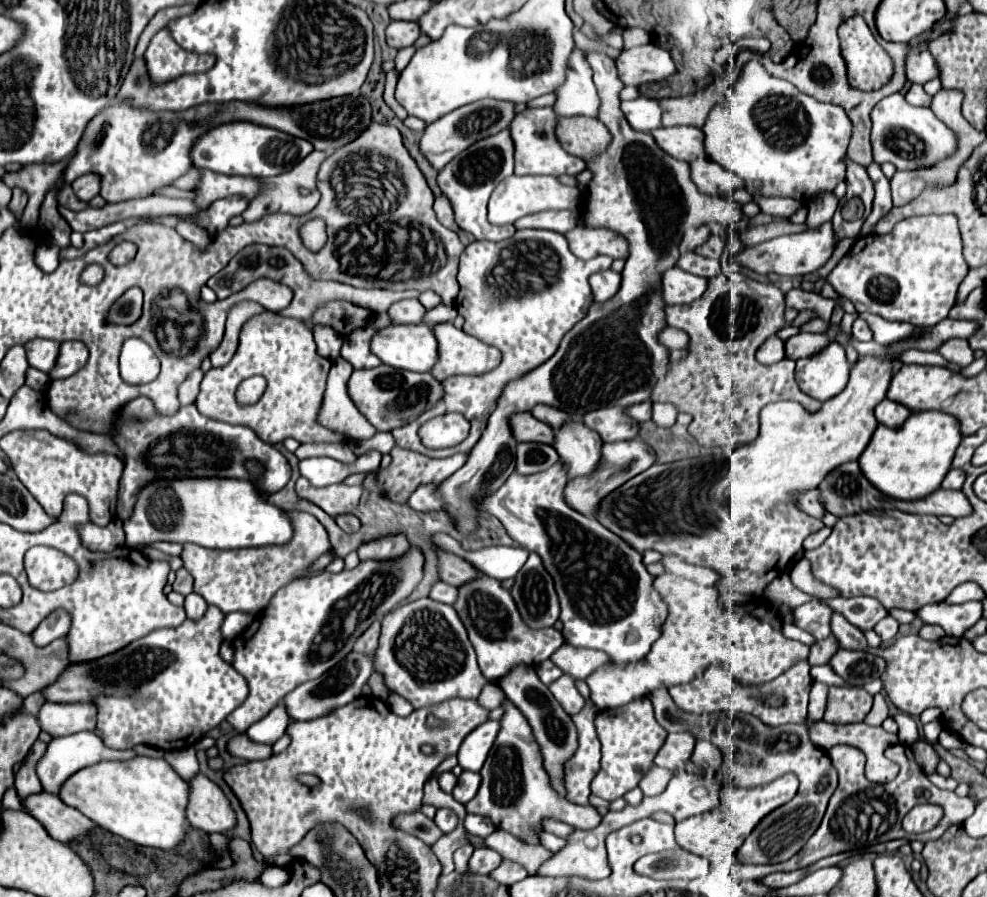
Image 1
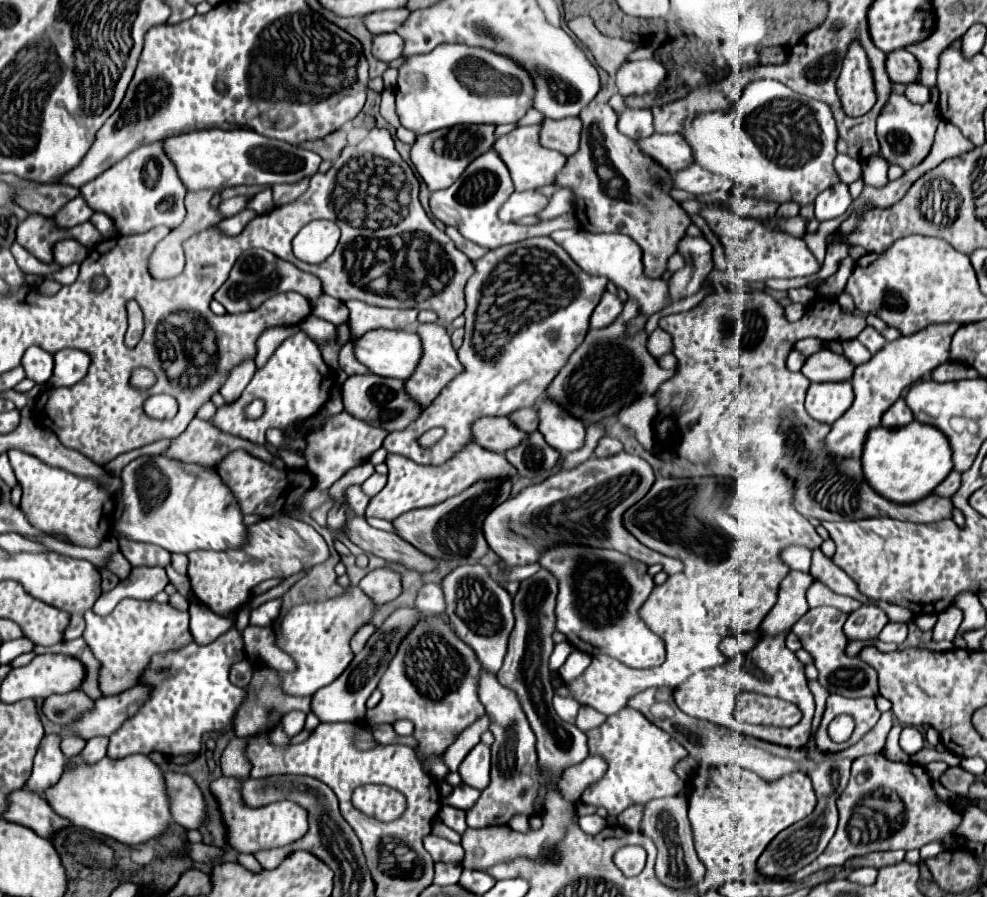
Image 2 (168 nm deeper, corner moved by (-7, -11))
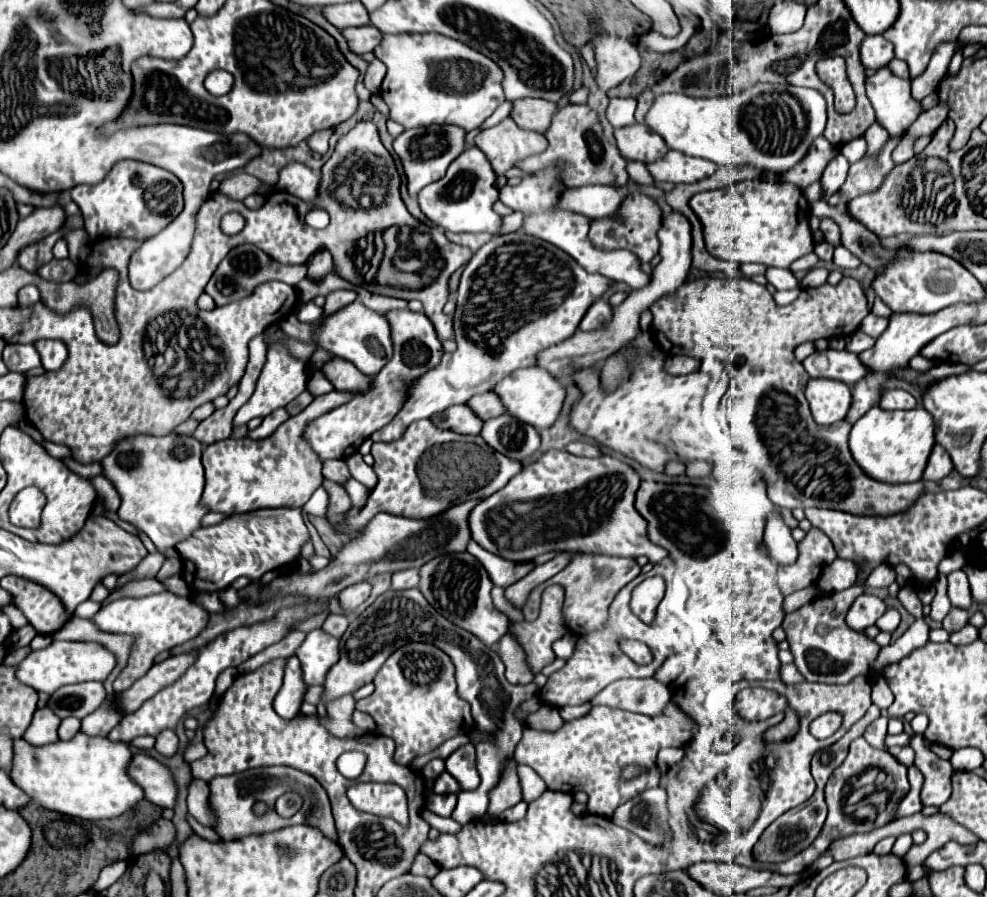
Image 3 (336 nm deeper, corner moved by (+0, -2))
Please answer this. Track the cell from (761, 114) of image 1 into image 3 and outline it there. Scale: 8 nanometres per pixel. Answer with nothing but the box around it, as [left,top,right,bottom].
[645,83,827,173]

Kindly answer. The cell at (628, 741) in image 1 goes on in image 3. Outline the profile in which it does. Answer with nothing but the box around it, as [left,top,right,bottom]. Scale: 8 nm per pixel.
[515,703,697,817]

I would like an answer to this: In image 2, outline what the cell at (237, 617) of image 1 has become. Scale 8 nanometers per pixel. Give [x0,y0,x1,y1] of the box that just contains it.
[250,600,280,626]

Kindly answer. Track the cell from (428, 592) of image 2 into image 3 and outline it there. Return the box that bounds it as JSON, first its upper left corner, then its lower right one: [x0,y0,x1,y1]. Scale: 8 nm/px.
[393,569,419,591]

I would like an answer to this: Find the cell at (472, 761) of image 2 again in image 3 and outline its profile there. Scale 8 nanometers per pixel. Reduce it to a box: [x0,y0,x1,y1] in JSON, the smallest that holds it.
[445,745,479,789]

